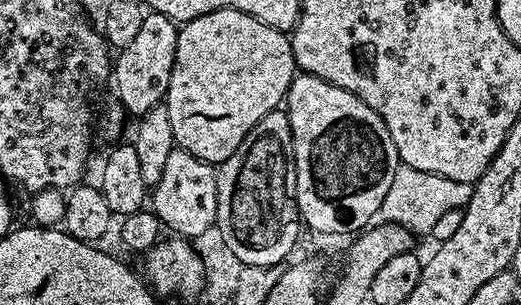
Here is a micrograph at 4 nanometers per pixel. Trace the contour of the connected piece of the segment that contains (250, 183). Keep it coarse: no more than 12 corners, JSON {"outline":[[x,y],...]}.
{"outline":[[278,109],[217,167],[215,226],[241,264],[290,258],[293,130]]}

